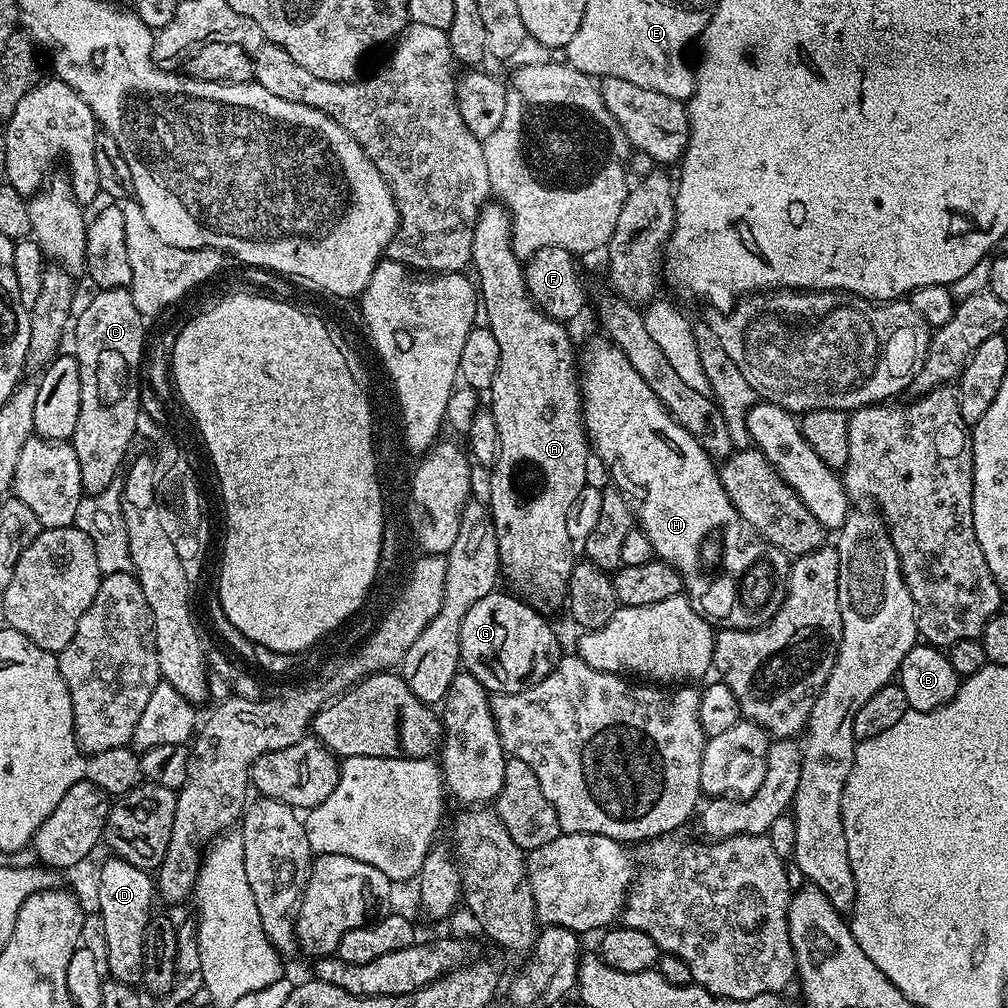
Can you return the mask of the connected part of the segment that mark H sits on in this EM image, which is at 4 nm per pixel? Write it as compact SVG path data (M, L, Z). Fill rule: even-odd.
M599 338L584 352L584 360L582 356L582 367L578 372L580 381L580 399L582 401L582 415L584 418L584 431L588 437L591 451L608 467L608 472L612 475L612 480L617 489L628 497L632 511L634 513L635 523L646 534L646 538L650 538L650 546L654 546L656 556L664 560L667 564L673 564L676 573L682 578L684 583L684 592L688 597L688 601L692 603L692 609L698 615L704 617L709 622L717 622L716 620L724 620L727 627L737 628L738 630L746 630L747 628L761 628L762 625L768 624L770 618L774 618L774 614L782 606L784 594L788 591L788 569L790 567L790 557L788 553L773 548L771 546L759 546L760 548L752 548L752 544L748 541L750 537L750 529L746 521L738 514L738 510L734 506L734 502L730 502L730 498L726 494L726 490L720 481L720 473L717 465L711 456L706 454L706 450L702 450L702 446L698 446L698 441L694 439L694 434L690 434L690 430L686 430L686 426L682 426L670 414L670 410L666 410L666 406L662 404L658 398L658 394L654 394L654 390L650 390L650 386L646 386L646 382L638 374L638 370L634 370L634 366L630 366L630 362L626 358L626 354L622 354L622 350L611 340L607 338Z

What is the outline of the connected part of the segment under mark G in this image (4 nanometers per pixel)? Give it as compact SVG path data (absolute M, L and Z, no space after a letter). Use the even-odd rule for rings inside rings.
M503 590L490 592L474 602L462 618L460 663L490 694L518 694L542 682L562 655L560 640L547 618L535 612L527 599L516 596Z

